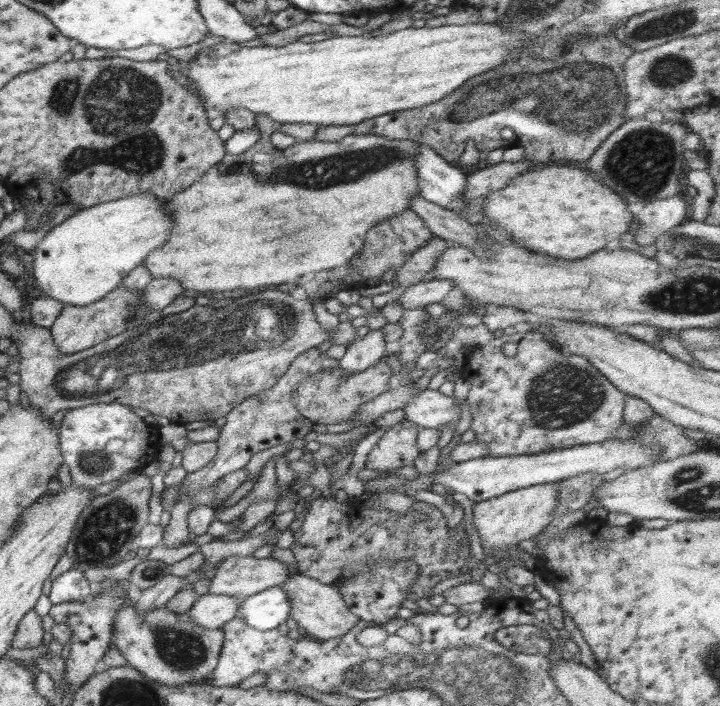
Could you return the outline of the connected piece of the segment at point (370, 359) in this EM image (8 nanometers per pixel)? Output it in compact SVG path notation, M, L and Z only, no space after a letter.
M378 329L367 333L363 338L354 340L347 346L345 355L339 360L342 378L362 372L383 358L385 352L384 333Z

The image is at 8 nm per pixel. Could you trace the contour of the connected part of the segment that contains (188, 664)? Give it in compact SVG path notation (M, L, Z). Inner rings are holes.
M129 599L116 610L114 638L112 643L122 656L136 670L142 671L150 680L164 686L178 686L182 683L202 683L215 669L224 645L224 632L204 630L188 613L174 614L166 607L148 610L142 616L136 614L136 604Z

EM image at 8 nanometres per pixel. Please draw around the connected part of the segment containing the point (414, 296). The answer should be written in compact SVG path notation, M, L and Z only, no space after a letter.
M432 279L432 281L420 281L410 287L406 287L405 293L396 302L404 309L417 309L426 307L434 302L440 303L454 289L454 283L450 280Z

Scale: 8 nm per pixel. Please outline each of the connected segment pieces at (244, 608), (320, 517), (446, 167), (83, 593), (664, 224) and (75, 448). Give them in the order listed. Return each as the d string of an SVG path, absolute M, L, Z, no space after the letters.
M276 586L240 602L238 616L254 630L274 630L286 623L290 615L290 604L284 589Z
M316 494L311 499L302 526L293 536L292 552L296 558L297 572L324 585L337 584L343 579L342 572L350 576L348 572L366 570L380 559L414 561L418 566L418 579L410 585L407 597L412 601L429 599L428 593L434 585L458 577L460 569L471 558L466 552L460 553L460 546L468 538L465 530L459 525L449 528L440 509L423 501L416 501L405 515L397 515L388 509L367 507L358 498L350 499L345 504Z
M416 145L419 147L414 166L419 194L446 210L462 214L468 206L468 202L463 201L467 172L442 159L428 145Z
M71 569L52 582L49 597L53 604L84 603L92 599L92 594L94 594L93 586L85 578L84 572Z
M673 196L656 202L648 202L639 213L640 230L634 236L634 242L641 247L650 246L668 229L679 226L689 219L690 203L679 196Z
M100 402L70 409L58 427L63 463L71 476L71 484L96 488L122 478L122 474L142 470L156 461L162 443L159 428L138 417L122 403Z

